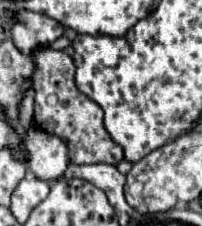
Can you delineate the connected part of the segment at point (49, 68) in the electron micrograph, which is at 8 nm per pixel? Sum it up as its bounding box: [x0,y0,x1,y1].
[33,47,123,165]

